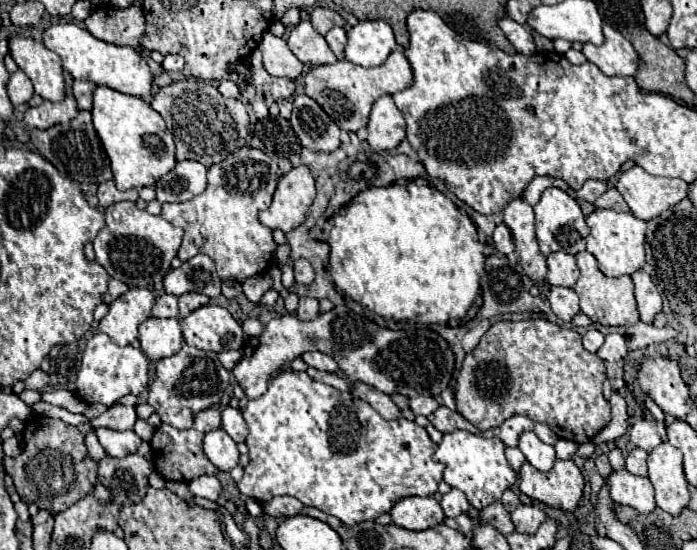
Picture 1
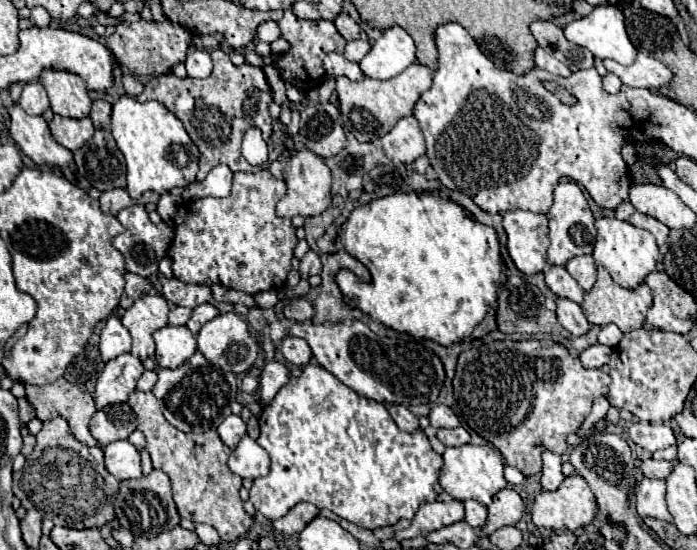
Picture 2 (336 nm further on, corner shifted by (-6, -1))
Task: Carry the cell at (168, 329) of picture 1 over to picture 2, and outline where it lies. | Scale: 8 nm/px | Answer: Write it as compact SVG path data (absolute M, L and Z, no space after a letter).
M161 327L153 333L157 345L157 365L175 369L185 363L197 349L193 333L187 327Z

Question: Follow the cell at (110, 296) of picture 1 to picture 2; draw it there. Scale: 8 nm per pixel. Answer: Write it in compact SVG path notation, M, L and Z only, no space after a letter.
M125 273L125 293L131 299L139 299L141 295L145 295L149 289L147 281L135 273Z

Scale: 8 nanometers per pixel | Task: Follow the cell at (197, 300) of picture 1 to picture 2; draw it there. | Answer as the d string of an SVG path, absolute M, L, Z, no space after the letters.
M211 303L197 305L197 307L193 309L191 319L187 321L187 329L189 329L191 333L197 333L197 331L201 329L201 325L203 325L203 323L211 321L211 319L213 319L213 317L217 317L217 315L219 315L219 309L217 309L215 305L211 305Z

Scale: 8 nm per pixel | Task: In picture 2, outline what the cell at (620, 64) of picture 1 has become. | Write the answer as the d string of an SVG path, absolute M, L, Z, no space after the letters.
M637 53L635 61L631 65L619 65L611 59L605 59L605 69L615 73L625 85L629 87L645 87L645 89L659 89L661 85L667 85L673 77L673 73L659 63L657 59L653 59L651 55L645 53Z

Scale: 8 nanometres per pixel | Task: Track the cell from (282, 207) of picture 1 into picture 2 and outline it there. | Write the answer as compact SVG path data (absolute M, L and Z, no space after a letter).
M307 149L305 151L297 151L291 157L289 171L285 173L285 183L287 183L287 195L277 203L277 215L279 217L287 217L287 219L291 219L295 215L313 217L313 215L323 213L329 207L329 203L331 203L331 195L329 195L331 171L323 163L321 157L317 157L315 153L311 153Z

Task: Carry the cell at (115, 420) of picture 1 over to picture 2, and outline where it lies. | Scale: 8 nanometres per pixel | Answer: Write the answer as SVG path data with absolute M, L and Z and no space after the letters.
M115 403L97 411L91 419L91 435L105 447L113 441L127 439L135 431L135 413L127 403Z

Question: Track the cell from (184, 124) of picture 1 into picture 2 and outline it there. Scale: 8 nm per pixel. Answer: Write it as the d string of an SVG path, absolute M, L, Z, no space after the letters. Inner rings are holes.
M221 49L211 51L211 59L213 59L213 73L205 79L179 79L173 73L163 73L163 75L155 75L145 83L145 91L137 97L139 101L147 101L147 99L155 99L159 103L163 103L173 115L177 115L189 137L193 139L193 143L199 147L199 171L197 171L197 181L203 181L205 175L219 163L227 165L231 171L247 171L247 173L255 173L259 169L267 169L271 165L273 159L277 159L277 155L273 153L271 147L271 115L269 115L269 101L271 101L271 89L265 81L265 73L259 67L251 67L251 65L241 65L235 67L229 61L229 55ZM257 89L259 91L259 101L255 105L255 113L253 115L243 115L243 103L249 97L249 91ZM249 125L257 125L263 131L263 139L269 143L269 161L263 163L261 167L253 167L245 161L245 157L241 155L241 139L243 133L247 131Z

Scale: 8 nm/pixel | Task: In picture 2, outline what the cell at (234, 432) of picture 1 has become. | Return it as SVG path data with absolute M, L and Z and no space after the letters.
M229 415L219 427L219 437L221 441L229 447L229 449L235 449L237 447L237 441L247 433L247 427L245 427L245 421L239 417L239 415Z

